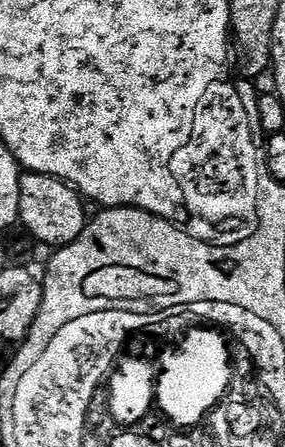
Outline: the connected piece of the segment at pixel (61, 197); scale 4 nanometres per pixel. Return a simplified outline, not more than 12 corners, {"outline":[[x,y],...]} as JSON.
{"outline":[[20,173],[19,222],[58,248],[89,221],[79,191]]}

